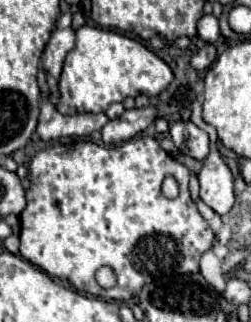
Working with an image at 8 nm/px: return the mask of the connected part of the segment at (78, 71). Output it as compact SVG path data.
M101 27L77 29L75 49L69 51L59 77L57 111L63 115L77 113L101 113L115 101L135 97L139 93L153 97L159 95L173 81L173 73L165 61L151 53L139 41L133 41L121 33Z

